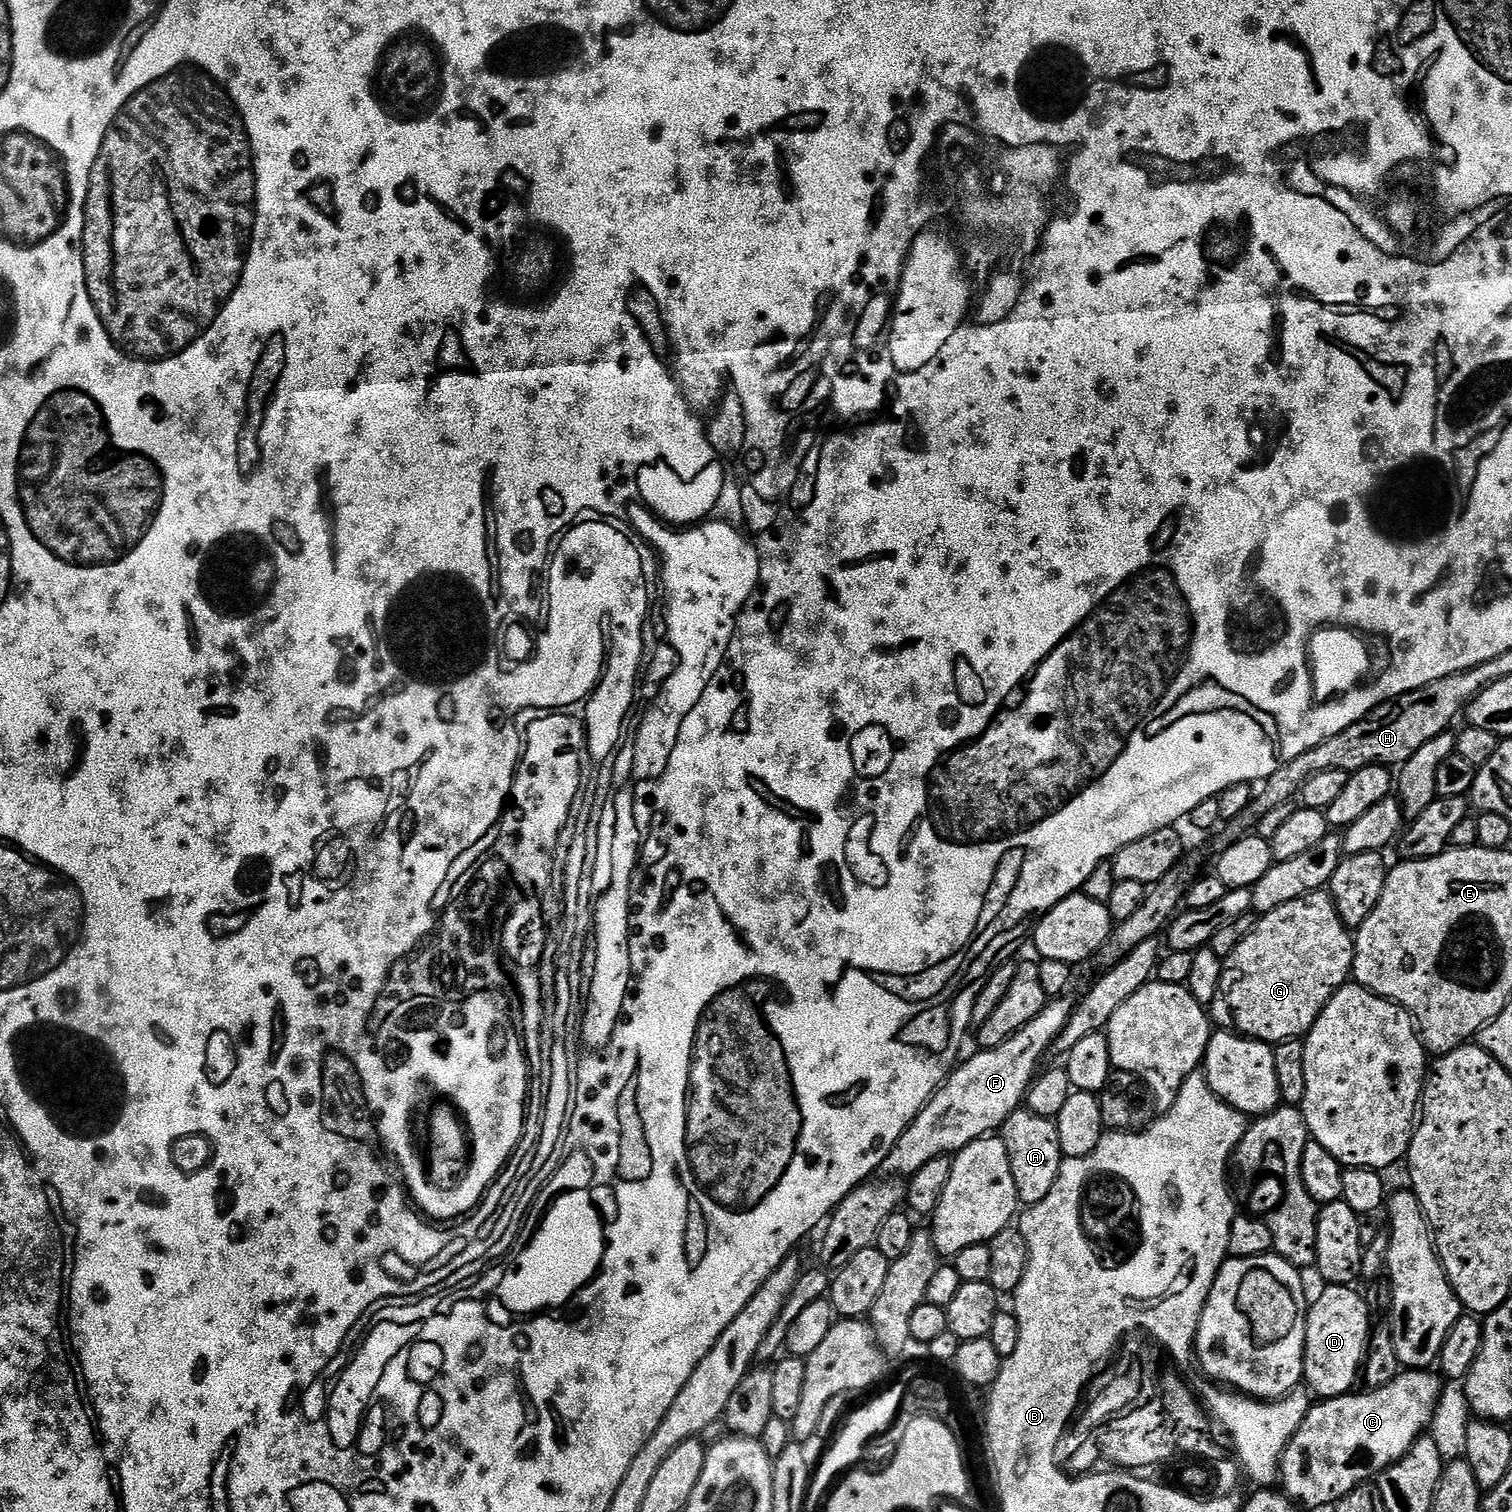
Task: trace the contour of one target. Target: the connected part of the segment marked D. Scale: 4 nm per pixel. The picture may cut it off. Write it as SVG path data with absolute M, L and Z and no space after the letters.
M1330 1284L1321 1289L1320 1297L1311 1301L1308 1310L1303 1383L1313 1397L1333 1400L1349 1395L1357 1387L1373 1323L1368 1301L1355 1292L1355 1287Z

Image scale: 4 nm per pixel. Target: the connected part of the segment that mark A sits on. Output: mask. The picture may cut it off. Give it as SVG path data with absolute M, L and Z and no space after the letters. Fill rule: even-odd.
M1018 1110L1010 1114L1010 1118L1006 1118L1002 1139L1006 1146L1006 1154L1010 1154L1010 1174L1014 1174L1017 1201L1024 1206L1042 1202L1042 1198L1046 1198L1046 1194L1054 1190L1060 1164L1066 1158L1062 1142L1058 1138L1055 1119L1027 1110Z

